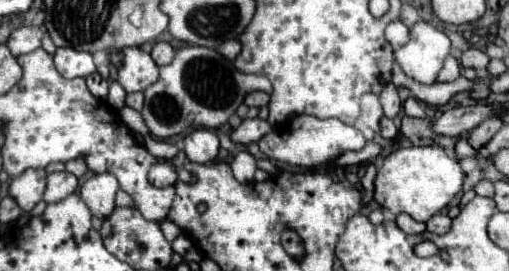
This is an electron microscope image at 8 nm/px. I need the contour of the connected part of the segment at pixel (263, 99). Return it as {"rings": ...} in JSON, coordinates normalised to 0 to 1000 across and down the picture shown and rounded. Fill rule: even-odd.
{"rings":[[[499,336],[499,343],[487,343],[487,351],[483,351],[479,380],[483,380],[487,395],[515,395],[515,387],[527,387],[527,380],[530,380],[530,351],[523,351],[523,343],[515,343],[515,336]]]}

